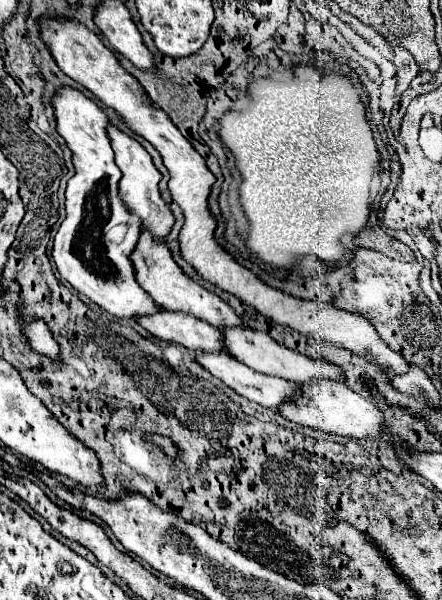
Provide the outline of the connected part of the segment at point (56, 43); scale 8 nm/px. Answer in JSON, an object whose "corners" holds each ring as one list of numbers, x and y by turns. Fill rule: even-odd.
{"corners":[[45,19,41,27,43,27,43,41,49,45,59,69,65,75,69,75,73,81,77,81,79,85,87,87,101,103,113,109,133,133,149,141,159,151,163,165,169,171,171,199,179,205,179,209,185,215,185,223,179,233,181,255,189,261,189,265,193,265,193,269,205,281,217,285,221,291,253,307,271,323,279,323,279,325,291,327,293,331,305,337,315,337,315,339,333,343,337,347,343,347,377,367,393,367,397,375,401,375,401,371,409,367,409,363,401,355,397,355,393,349,389,349,383,343,379,333,373,329,373,325,365,317,357,313,347,313,339,307,333,307,331,303,305,301,289,293,283,293,279,289,273,289,267,283,263,283,253,271,241,267,223,247,219,247,219,243,215,241,215,217,211,215,209,205,207,205,211,185,215,183,215,175,207,169,205,159,181,135,181,131,175,127,169,115,151,101,149,93,141,87,141,83,129,71,123,69,117,55,109,51,95,33,91,33,77,21,63,21,63,19]]}

